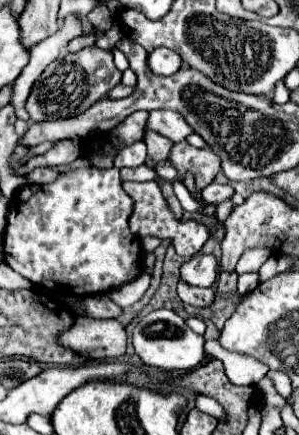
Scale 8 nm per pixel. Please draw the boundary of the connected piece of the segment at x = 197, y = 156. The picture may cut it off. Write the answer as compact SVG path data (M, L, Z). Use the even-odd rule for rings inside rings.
M187 141L175 143L167 159L177 169L177 179L179 181L183 181L187 173L193 175L195 189L197 189L197 195L193 195L193 197L201 205L197 209L197 213L207 215L207 217L215 215L215 205L205 203L203 197L201 197L201 191L203 191L203 187L213 183L213 179L221 171L221 159L211 149L195 149Z

